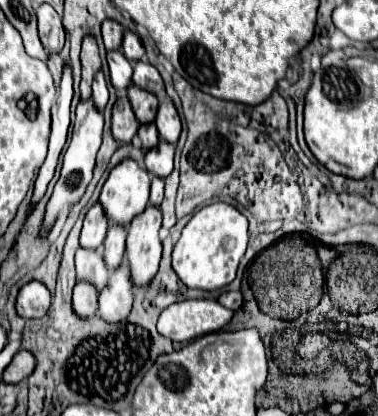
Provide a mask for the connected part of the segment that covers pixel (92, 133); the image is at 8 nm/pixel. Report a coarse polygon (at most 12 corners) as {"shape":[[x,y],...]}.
{"shape":[[77,105],[61,177],[41,231],[71,211],[93,179],[103,113]]}

